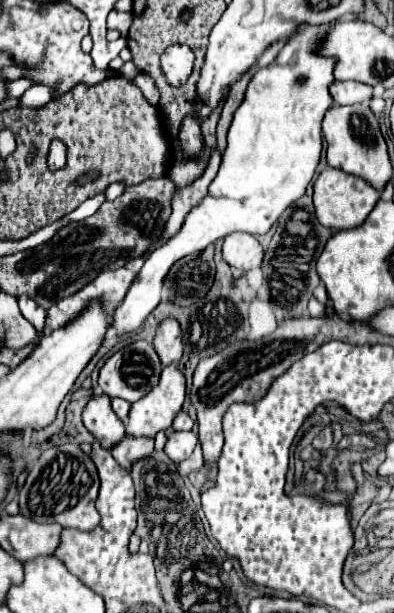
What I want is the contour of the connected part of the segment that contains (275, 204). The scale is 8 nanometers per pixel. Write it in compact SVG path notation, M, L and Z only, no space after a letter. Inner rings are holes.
M330 25L300 27L298 33L286 41L278 59L270 67L258 69L252 75L244 101L240 103L240 107L234 113L234 119L232 119L232 125L228 131L228 145L226 145L226 151L222 153L222 163L220 163L218 175L210 183L206 197L186 215L182 229L166 245L162 245L158 251L154 251L148 257L140 275L134 279L132 287L128 289L124 301L116 307L112 327L116 329L118 335L130 333L130 331L136 331L142 327L144 319L160 303L162 281L178 259L192 255L196 251L204 251L208 245L212 245L214 241L218 241L234 231L266 235L270 231L270 227L282 217L282 213L304 195L308 183L314 177L314 171L318 167L320 153L322 153L322 119L324 119L326 111L332 107L332 97L330 97L328 87L334 81L332 71L334 71L336 63L332 59L326 59L326 57L322 59L320 55L316 55L316 47L328 29L330 29Z

